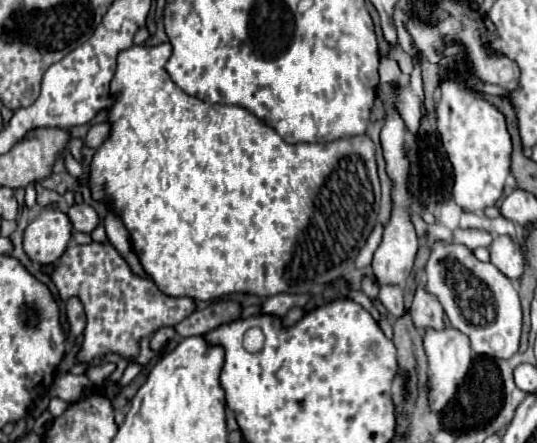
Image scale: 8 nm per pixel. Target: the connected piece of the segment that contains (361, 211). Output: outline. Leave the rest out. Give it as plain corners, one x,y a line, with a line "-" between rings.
160,43
156,47
132,45
118,53
118,69
110,83
110,95
114,97
112,107
108,109
110,135
96,149
90,163
90,193
94,201
102,201
112,209
124,223
132,251
136,253
144,273
158,285
164,295
172,297
192,297
196,301
212,301
230,293
252,293
258,297
270,297
276,293
302,295
314,285
330,283
348,271
364,247
370,231
376,225
376,215
380,209
380,183
376,173
376,149
368,135
358,135
350,139
338,139
332,143
286,143
272,127
254,117
250,111
236,105
208,105
198,97
184,93
166,73
164,65
172,55
170,43

